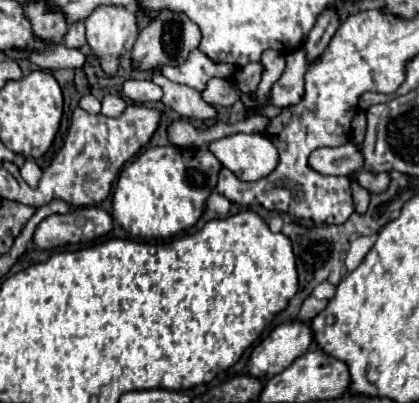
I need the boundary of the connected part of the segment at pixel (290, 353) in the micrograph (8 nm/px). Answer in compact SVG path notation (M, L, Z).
M300 321L282 323L252 349L248 371L252 377L266 381L284 371L294 359L304 355L310 343L312 331L308 325Z

